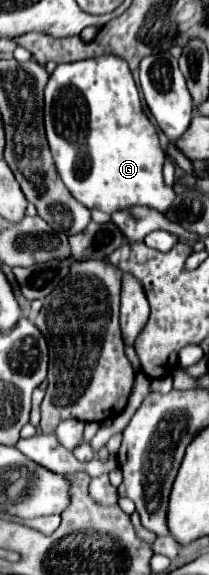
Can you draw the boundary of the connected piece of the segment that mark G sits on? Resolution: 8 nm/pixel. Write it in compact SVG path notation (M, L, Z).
M104 54L82 62L58 64L56 70L50 74L44 96L44 124L48 144L62 182L78 202L82 202L90 210L96 208L108 214L136 204L146 204L160 212L170 210L176 194L172 188L166 188L162 180L166 154L160 148L156 128L142 112L138 88L134 84L128 64L122 58L114 54Z

